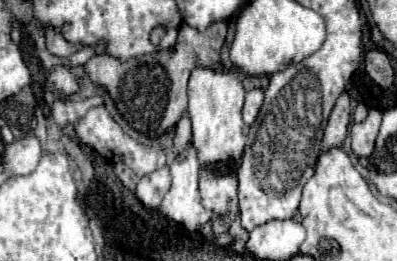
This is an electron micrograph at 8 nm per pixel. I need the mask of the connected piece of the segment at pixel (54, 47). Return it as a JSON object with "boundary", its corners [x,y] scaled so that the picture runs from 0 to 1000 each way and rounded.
{"boundary":[[[121,100],[116,123],[111,123],[111,138],[116,138],[116,184],[121,184],[126,207],[171,222],[176,207],[196,199],[212,169],[202,169],[202,161],[196,161],[196,169],[181,169],[181,161],[171,161],[171,153],[161,146],[161,130],[156,130],[161,115],[166,115],[166,100],[156,100],[156,115],[141,115],[141,107]]]}

